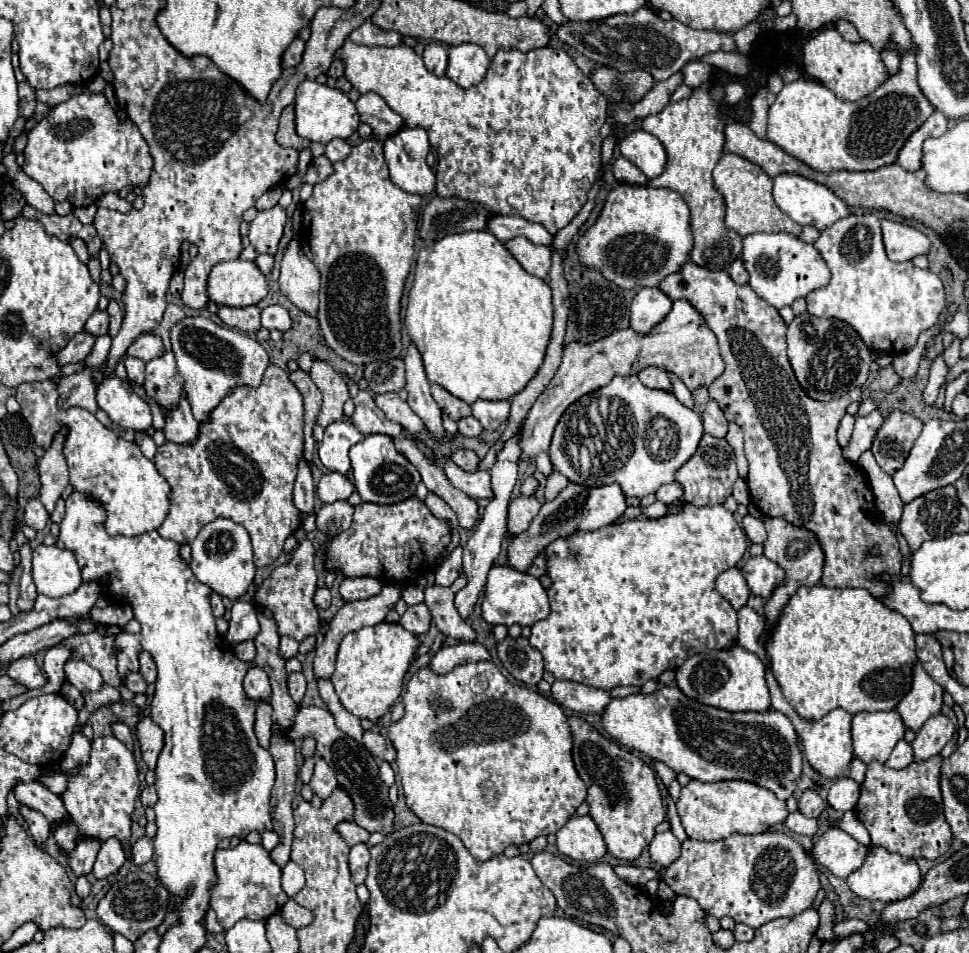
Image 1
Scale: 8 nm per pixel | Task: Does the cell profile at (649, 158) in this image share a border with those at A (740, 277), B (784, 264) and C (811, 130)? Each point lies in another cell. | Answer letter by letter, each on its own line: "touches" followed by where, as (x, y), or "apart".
A: apart
B: apart
C: apart

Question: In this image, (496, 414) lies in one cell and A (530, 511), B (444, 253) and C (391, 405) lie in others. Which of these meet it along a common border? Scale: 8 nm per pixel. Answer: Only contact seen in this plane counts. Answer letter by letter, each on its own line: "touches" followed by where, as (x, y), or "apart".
A: apart
B: touches (489, 399)
C: apart

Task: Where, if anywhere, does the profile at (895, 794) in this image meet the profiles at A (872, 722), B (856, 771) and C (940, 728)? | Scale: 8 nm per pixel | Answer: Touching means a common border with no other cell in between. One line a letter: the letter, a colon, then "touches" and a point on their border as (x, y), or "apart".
A: touches (877, 761)
B: touches (865, 774)
C: touches (927, 758)

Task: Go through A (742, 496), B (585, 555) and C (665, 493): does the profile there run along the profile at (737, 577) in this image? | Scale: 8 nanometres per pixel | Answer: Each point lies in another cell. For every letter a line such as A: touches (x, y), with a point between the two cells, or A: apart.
A: apart
B: touches (719, 591)
C: apart

